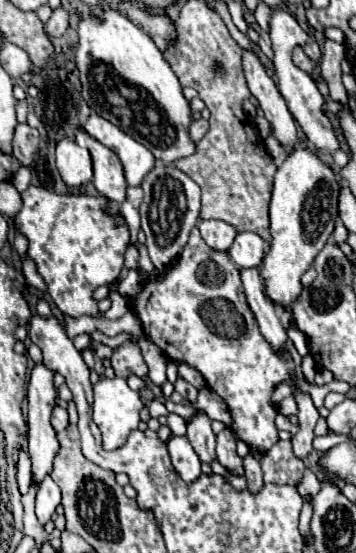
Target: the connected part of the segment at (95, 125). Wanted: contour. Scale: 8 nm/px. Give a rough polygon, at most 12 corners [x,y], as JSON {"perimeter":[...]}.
{"perimeter":[[98,113],[82,129],[118,155],[128,185],[140,185],[154,155]]}

